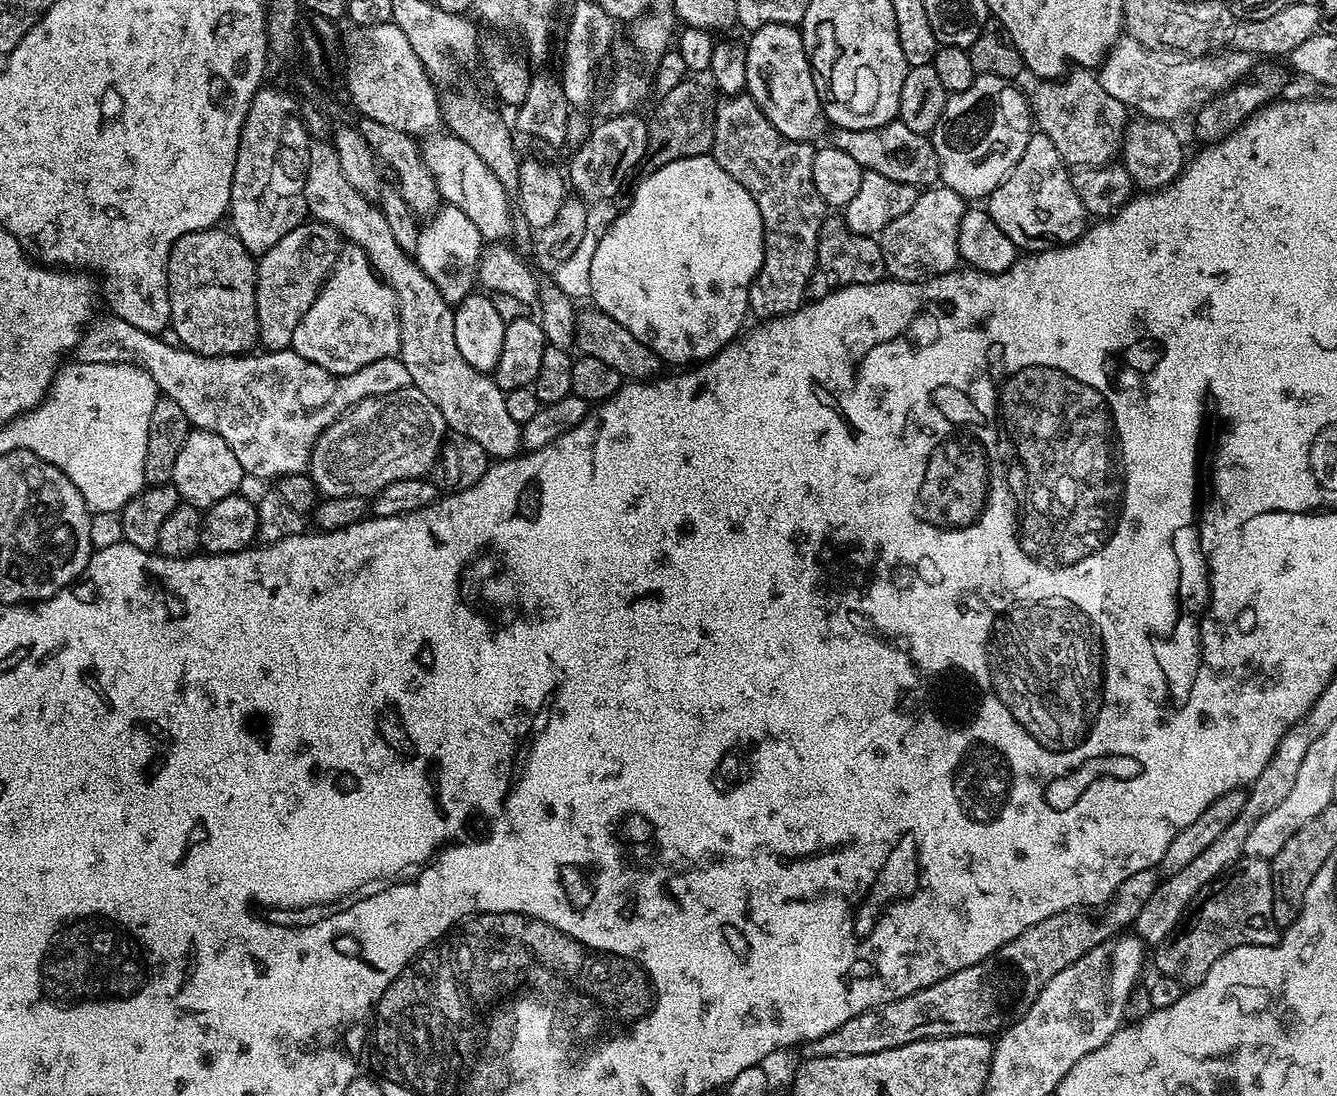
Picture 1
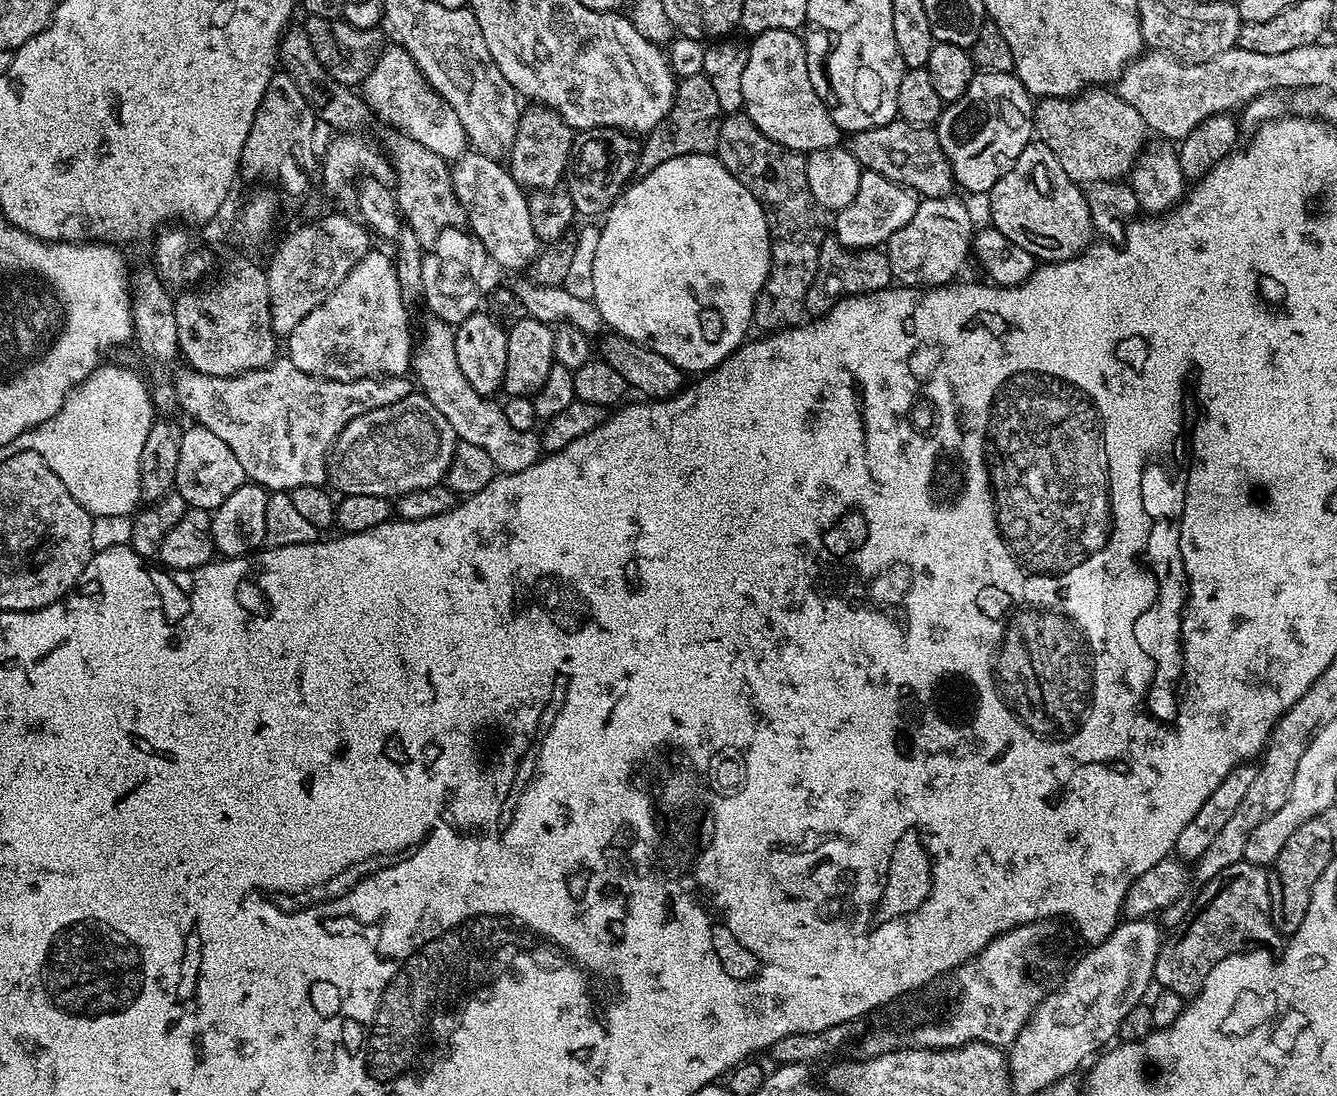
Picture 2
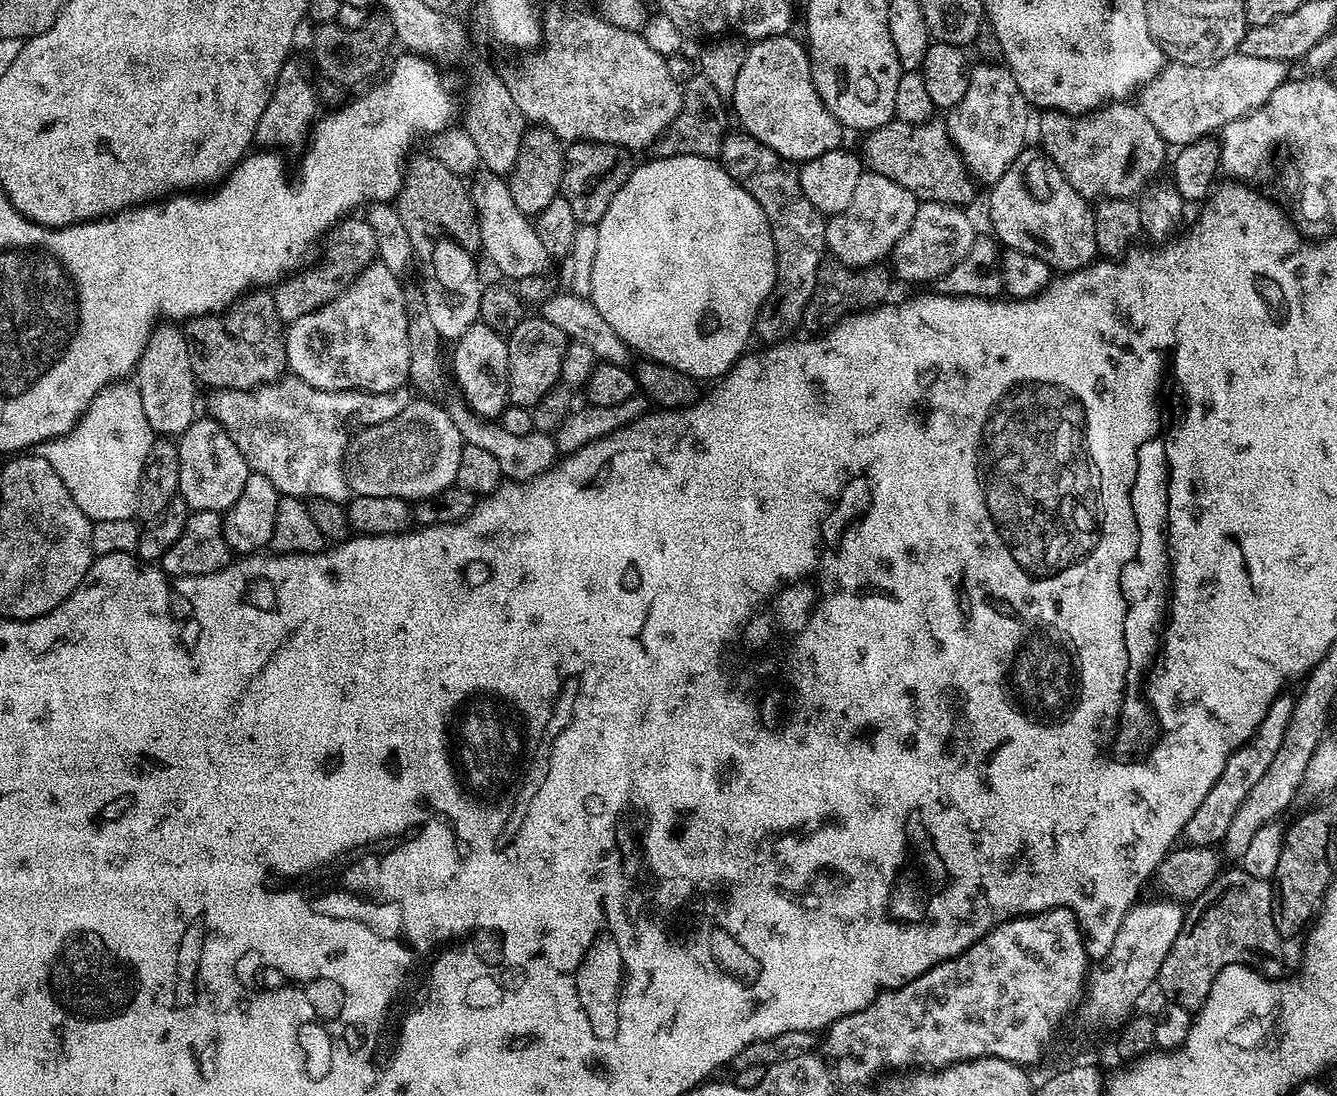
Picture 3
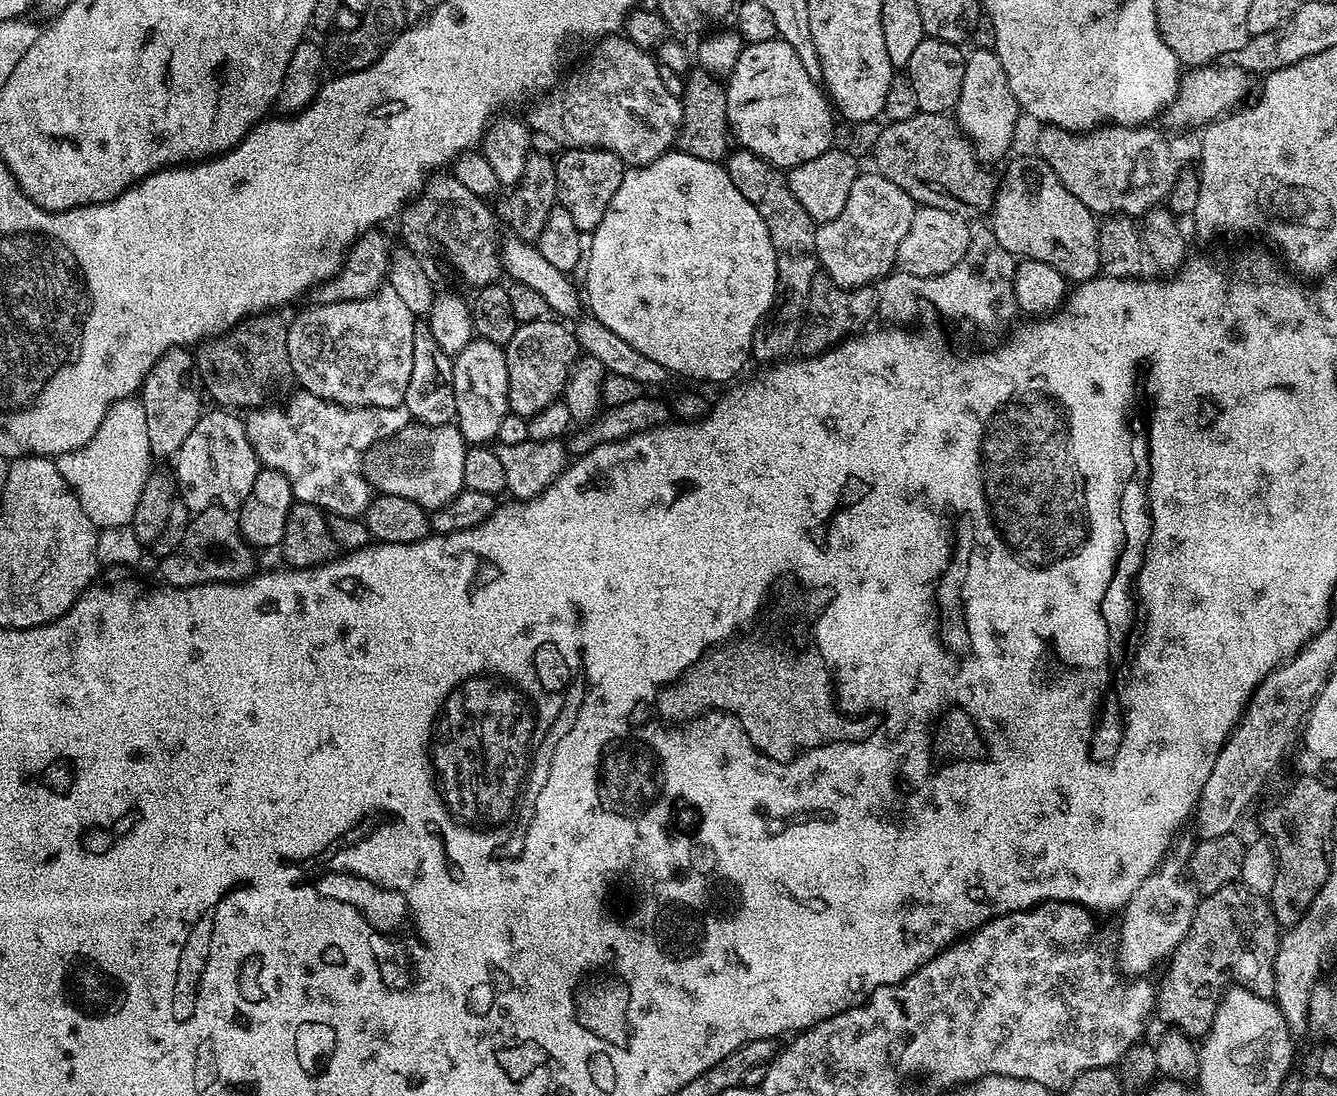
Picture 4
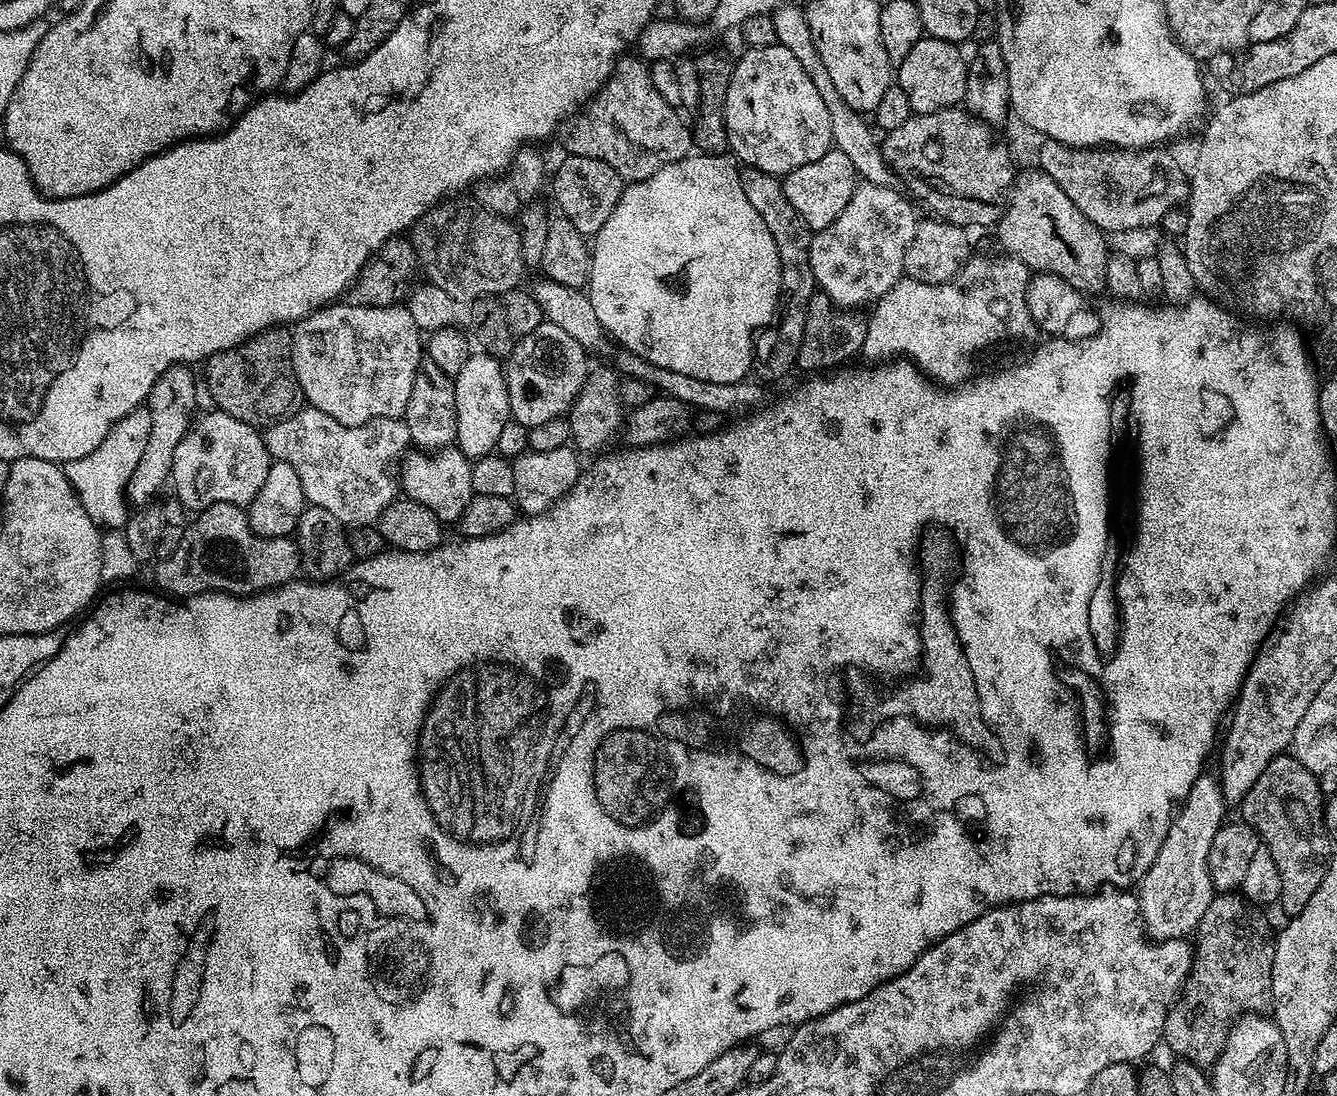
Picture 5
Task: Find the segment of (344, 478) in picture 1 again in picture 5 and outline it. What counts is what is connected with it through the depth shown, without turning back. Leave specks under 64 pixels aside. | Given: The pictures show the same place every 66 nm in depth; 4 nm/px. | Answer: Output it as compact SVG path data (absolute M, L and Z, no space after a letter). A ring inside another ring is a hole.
M455 446L431 454L423 450L409 451L398 465L398 484L407 499L426 506L426 510L434 510L437 518L448 526L459 521L474 495L471 463Z

